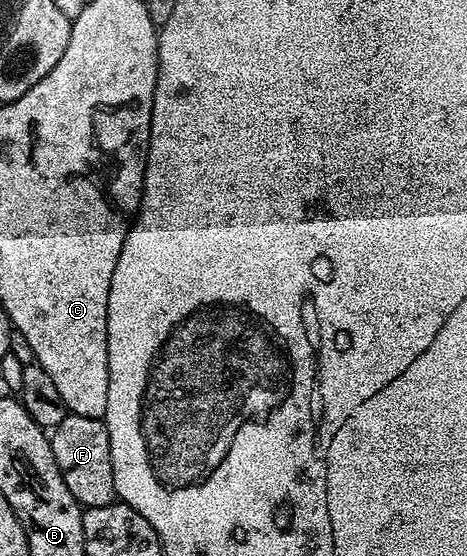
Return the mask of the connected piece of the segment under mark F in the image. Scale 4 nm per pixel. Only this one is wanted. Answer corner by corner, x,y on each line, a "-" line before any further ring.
68,414
64,422
60,422
60,426
52,429
49,437
52,458
56,458
60,478
64,478
64,486
72,490
72,498
76,498
76,502
82,505
83,509
115,503
112,450
105,419

